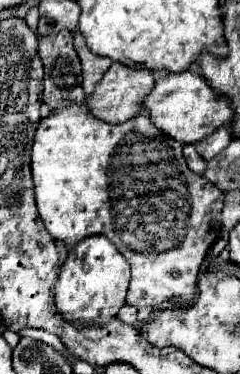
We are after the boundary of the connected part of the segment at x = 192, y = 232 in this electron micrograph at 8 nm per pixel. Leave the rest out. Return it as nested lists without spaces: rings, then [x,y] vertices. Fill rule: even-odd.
[[[64,105],[38,125],[32,147],[32,177],[38,213],[54,239],[74,247],[90,235],[106,235],[124,255],[132,269],[130,305],[136,309],[164,309],[168,303],[192,305],[198,271],[220,233],[220,229],[214,229],[214,223],[220,221],[224,193],[188,169],[182,157],[182,143],[156,129],[146,113],[122,125],[112,125],[100,123],[84,105]]]

